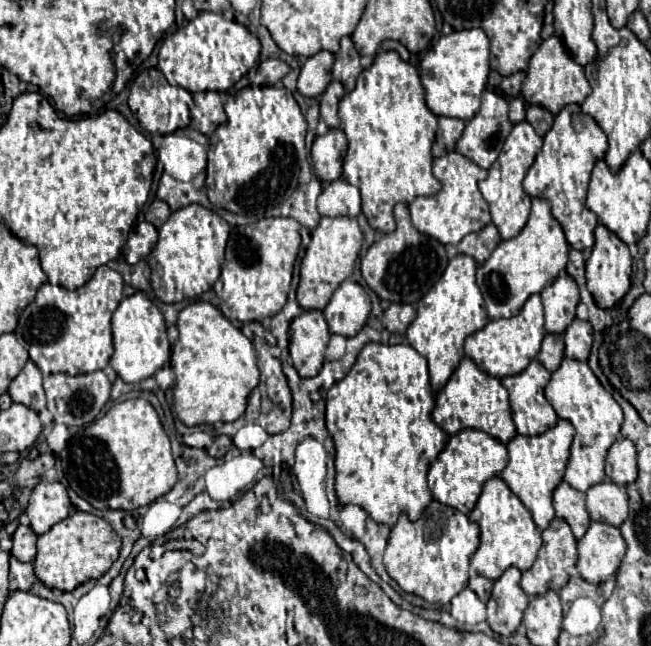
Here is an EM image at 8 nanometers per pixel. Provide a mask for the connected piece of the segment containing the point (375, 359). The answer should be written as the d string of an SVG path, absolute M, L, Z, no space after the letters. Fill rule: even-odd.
M369 342L361 352L359 358L355 362L355 366L349 370L349 374L337 382L329 392L327 392L327 414L325 414L325 422L327 422L327 430L335 442L335 492L337 492L337 500L341 506L345 504L355 504L359 508L363 508L377 524L387 524L387 526L395 526L397 518L401 512L405 512L409 516L411 522L415 522L423 510L431 504L431 490L427 486L427 470L431 466L431 462L439 456L439 452L445 448L445 432L433 422L431 412L435 408L435 398L431 392L431 384L429 384L429 374L427 374L427 360L413 350L407 344L397 344L397 346L385 346L385 344L375 344Z

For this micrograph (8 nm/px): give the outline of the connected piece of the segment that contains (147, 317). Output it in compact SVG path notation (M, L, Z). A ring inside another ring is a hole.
M135 292L129 298L123 298L119 308L113 312L113 346L115 352L109 360L109 366L117 372L123 382L141 382L153 376L161 366L169 362L171 344L165 330L165 320L159 308L143 294Z

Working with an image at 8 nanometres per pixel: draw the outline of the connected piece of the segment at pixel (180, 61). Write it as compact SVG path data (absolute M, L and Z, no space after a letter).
M199 12L195 20L163 40L159 50L159 70L169 84L181 86L191 94L203 90L225 92L259 60L259 50L261 44L257 44L257 36L253 36L243 24L225 20L223 14Z

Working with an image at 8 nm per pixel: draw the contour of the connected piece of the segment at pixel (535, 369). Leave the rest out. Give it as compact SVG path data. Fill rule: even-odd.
M533 360L523 372L519 372L515 376L507 376L507 378L501 380L501 384L509 392L511 412L513 412L513 420L515 420L515 426L517 426L519 434L523 434L523 436L539 436L539 434L547 432L549 428L553 428L553 424L557 424L559 416L555 414L553 406L547 402L547 398L543 394L549 380L551 380L551 374L537 360Z

